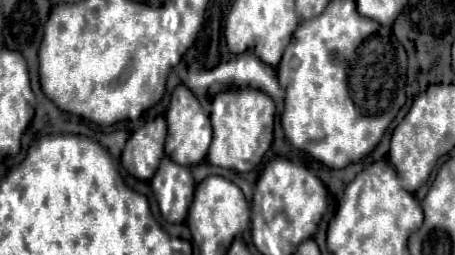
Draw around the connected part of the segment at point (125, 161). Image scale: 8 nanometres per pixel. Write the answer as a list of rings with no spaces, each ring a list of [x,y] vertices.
[[[162,115],[132,132],[122,151],[122,167],[132,177],[150,181],[164,155],[166,135],[168,131]]]

